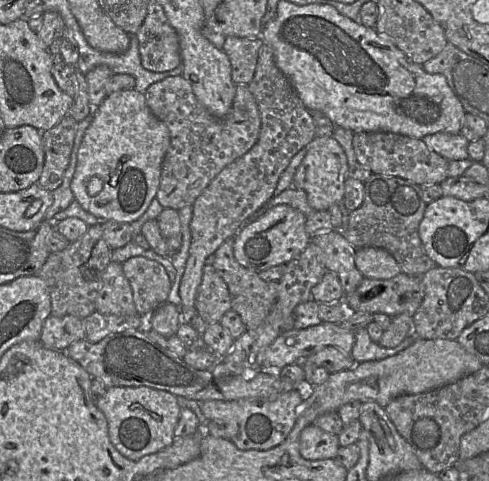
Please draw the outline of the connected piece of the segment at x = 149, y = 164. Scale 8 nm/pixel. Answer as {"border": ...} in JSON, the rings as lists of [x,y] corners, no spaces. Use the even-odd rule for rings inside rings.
{"border":[[[129,89],[107,95],[102,103],[93,109],[92,121],[85,131],[77,152],[76,168],[71,181],[74,199],[85,211],[100,220],[132,223],[146,212],[151,201],[156,197],[162,163],[169,143],[169,130],[151,112],[144,93]]]}

